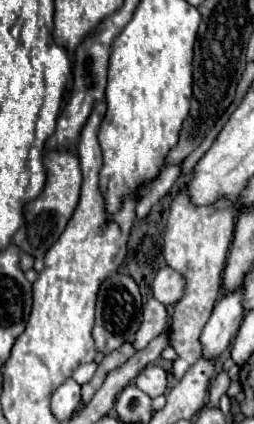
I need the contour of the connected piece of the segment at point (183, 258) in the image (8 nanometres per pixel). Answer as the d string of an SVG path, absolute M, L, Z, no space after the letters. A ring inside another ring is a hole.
M180 192L174 198L164 236L164 258L172 270L178 270L178 274L186 278L184 296L174 304L168 326L170 346L178 352L178 358L172 362L174 380L180 380L184 372L202 356L200 334L202 326L206 326L212 314L214 302L220 296L222 270L226 266L226 254L230 250L232 234L234 234L234 210L230 202L220 200L212 206L194 208L184 192Z

